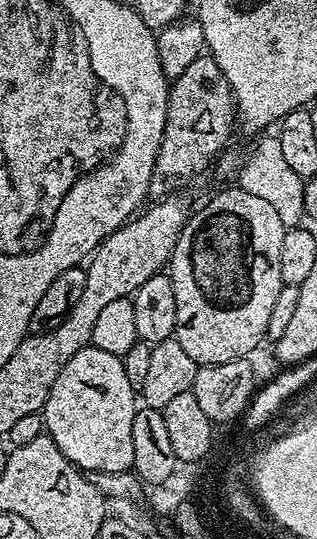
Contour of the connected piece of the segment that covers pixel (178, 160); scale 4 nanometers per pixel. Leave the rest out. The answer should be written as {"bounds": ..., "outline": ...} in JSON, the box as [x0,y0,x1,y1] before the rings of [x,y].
{"bounds":[154,53,232,183],"outline":[[[204,53],[180,73],[170,84],[170,96],[166,106],[166,124],[164,137],[160,143],[158,156],[154,162],[154,174],[166,183],[186,183],[197,175],[202,175],[214,163],[214,158],[222,151],[222,146],[230,139],[230,123],[232,127],[232,96],[226,83],[224,73],[220,73],[220,65],[209,53]]]}

